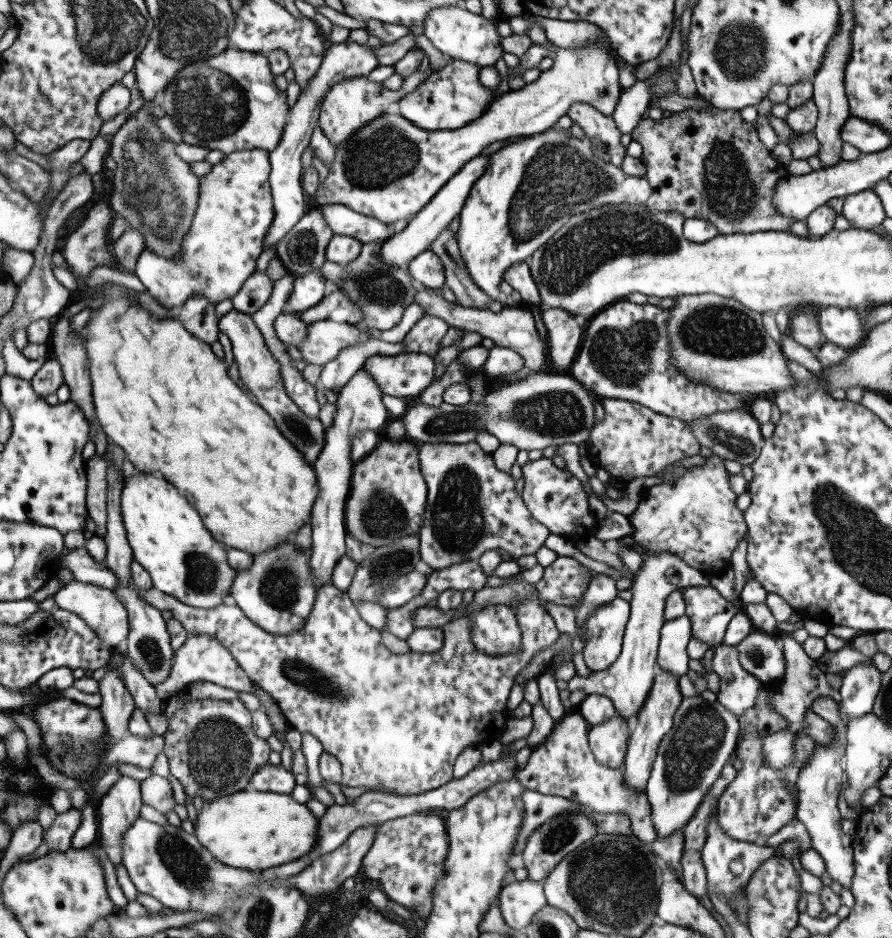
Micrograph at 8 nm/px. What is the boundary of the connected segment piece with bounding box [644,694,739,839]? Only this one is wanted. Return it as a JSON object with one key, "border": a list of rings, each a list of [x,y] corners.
{"border":[[[699,694],[683,697],[673,713],[672,727],[661,738],[644,788],[655,835],[662,839],[693,817],[720,770],[734,752],[738,719],[723,706],[709,704]]]}

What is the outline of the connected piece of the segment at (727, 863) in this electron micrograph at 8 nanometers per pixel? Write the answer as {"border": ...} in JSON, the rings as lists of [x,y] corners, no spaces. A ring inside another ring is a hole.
{"border":[[[717,808],[713,809],[713,814],[709,818],[709,826],[707,826],[707,838],[700,851],[700,859],[705,870],[705,890],[707,896],[711,893],[722,894],[727,904],[732,899],[734,892],[739,890],[741,886],[746,886],[753,872],[759,867],[759,864],[774,855],[775,847],[765,847],[761,844],[753,846],[737,840],[733,840],[723,834],[717,826]]]}

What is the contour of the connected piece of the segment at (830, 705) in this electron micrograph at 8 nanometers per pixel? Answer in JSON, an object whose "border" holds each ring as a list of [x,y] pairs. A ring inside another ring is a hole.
{"border":[[[818,696],[809,707],[811,710],[826,720],[834,732],[832,741],[826,745],[815,743],[811,756],[797,772],[795,780],[796,788],[796,812],[795,819],[799,820],[809,839],[811,840],[811,850],[819,854],[823,859],[825,872],[829,878],[839,883],[842,888],[851,887],[851,877],[853,877],[852,844],[851,836],[843,834],[841,831],[841,816],[837,809],[837,797],[840,793],[841,783],[844,781],[843,753],[845,748],[845,725],[838,711],[838,704],[828,696]]]}

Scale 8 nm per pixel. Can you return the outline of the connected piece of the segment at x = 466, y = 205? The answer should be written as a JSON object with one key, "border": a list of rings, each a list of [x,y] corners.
{"border":[[[558,127],[517,137],[490,154],[483,174],[473,183],[458,214],[456,245],[474,283],[493,300],[501,300],[498,284],[506,268],[526,262],[571,216],[604,204],[644,204],[649,195],[650,186],[644,177],[623,174],[620,167],[609,164],[606,157],[593,150],[587,138],[576,139]]]}

